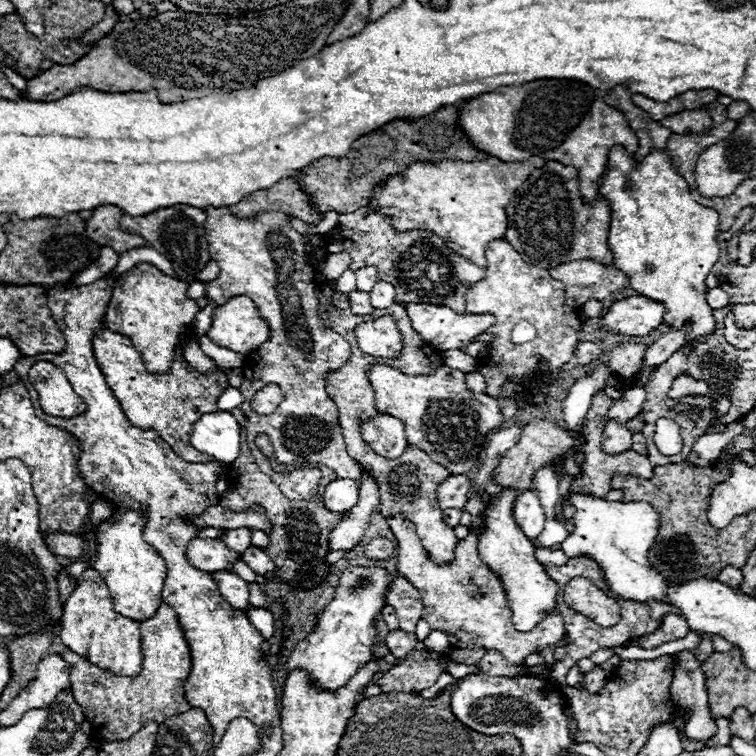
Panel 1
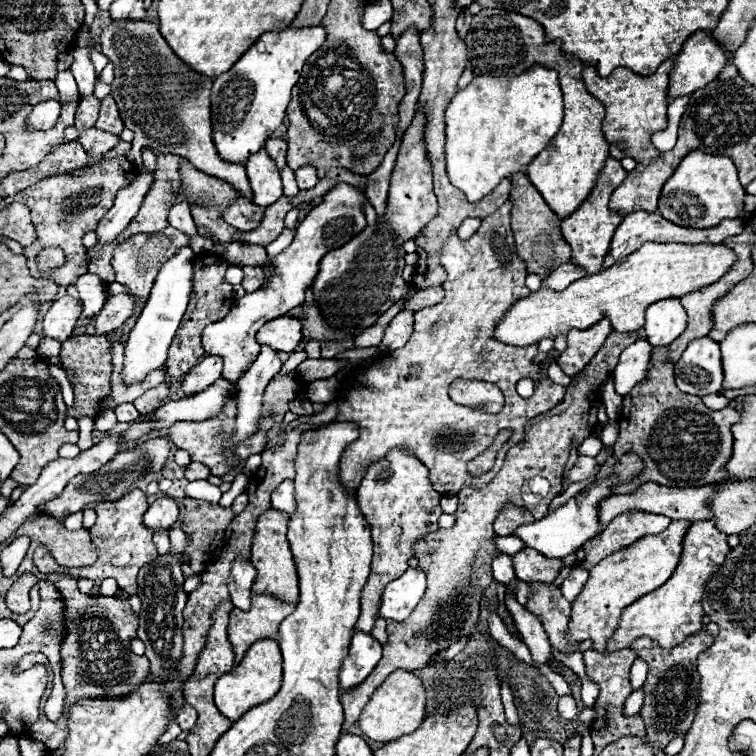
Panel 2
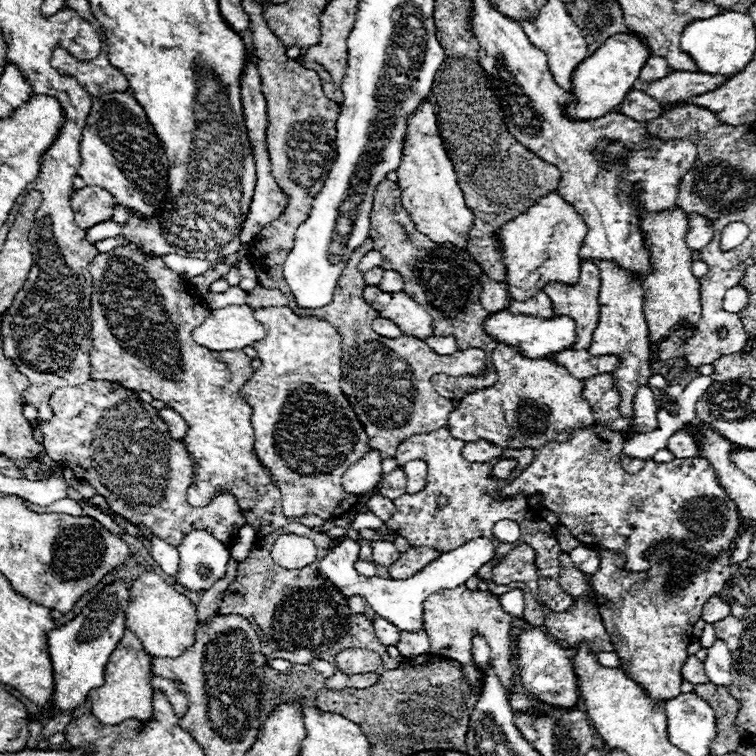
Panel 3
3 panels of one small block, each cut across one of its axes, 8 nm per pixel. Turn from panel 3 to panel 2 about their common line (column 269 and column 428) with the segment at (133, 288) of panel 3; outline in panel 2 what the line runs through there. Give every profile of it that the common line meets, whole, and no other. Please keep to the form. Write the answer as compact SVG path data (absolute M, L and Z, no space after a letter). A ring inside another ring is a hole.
M396 448L390 450L384 460L374 462L372 468L366 470L356 498L362 514L372 526L374 540L374 560L366 586L362 588L362 614L354 626L354 632L372 632L378 608L380 608L380 592L392 580L408 570L408 560L414 556L416 540L426 534L438 530L440 510L440 494L432 488L428 478L428 468L416 460L408 450Z

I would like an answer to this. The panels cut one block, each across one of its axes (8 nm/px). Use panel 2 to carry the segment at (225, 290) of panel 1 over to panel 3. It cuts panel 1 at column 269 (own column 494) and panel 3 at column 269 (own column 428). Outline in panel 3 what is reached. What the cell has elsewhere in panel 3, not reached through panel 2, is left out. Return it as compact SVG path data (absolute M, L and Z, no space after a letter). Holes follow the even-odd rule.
M286 306L254 308L254 316L268 328L266 338L252 344L262 366L242 386L240 394L252 408L256 458L270 470L270 476L282 494L282 508L286 516L316 514L324 520L338 518L338 514L346 514L356 504L356 496L348 496L342 488L342 474L370 450L368 436L340 390L340 336L330 322L312 316L296 316Z

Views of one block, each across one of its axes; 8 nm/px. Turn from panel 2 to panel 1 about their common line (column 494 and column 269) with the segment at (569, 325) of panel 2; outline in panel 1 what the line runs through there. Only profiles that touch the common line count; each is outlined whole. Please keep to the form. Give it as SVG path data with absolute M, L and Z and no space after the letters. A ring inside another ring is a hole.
M242 294L214 308L206 336L216 344L246 356L270 338L270 328L260 318L256 304Z

